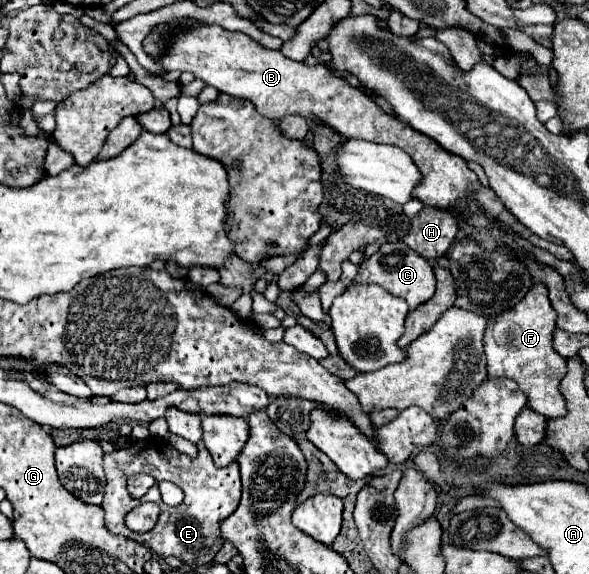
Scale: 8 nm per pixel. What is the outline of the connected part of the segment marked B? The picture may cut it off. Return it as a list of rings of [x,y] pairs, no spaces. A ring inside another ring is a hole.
[[[202,25],[180,35],[172,37],[168,53],[158,63],[168,71],[188,71],[194,77],[202,79],[204,83],[212,85],[226,95],[240,97],[250,101],[256,111],[268,119],[282,119],[286,115],[300,115],[314,123],[324,123],[338,131],[342,137],[360,137],[372,143],[386,143],[404,149],[418,171],[422,173],[420,183],[412,191],[412,197],[422,201],[424,207],[438,207],[442,211],[456,211],[460,217],[460,229],[466,239],[480,245],[482,251],[498,251],[502,245],[512,243],[502,231],[500,225],[508,225],[516,235],[524,237],[534,247],[540,247],[552,253],[556,259],[572,261],[572,253],[566,247],[548,243],[536,235],[532,235],[512,213],[498,203],[492,189],[482,187],[476,175],[468,169],[466,161],[458,155],[444,151],[434,139],[422,135],[420,131],[412,129],[408,123],[400,121],[394,115],[386,115],[362,89],[352,87],[346,79],[332,75],[326,65],[306,65],[284,57],[280,51],[272,51],[256,43],[244,33],[226,31],[218,25]],[[468,197],[476,201],[476,205],[488,217],[486,227],[474,227],[468,223]]]

